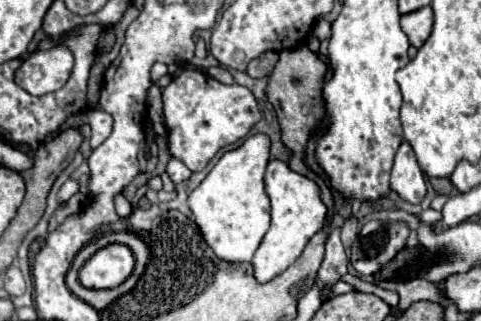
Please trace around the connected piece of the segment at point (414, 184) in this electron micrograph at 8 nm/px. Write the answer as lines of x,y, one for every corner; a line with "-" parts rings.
407,140
401,142
401,146
395,154
395,162
393,162
393,170
391,170
391,188
403,200
407,200
411,204
419,204
427,194
423,172
419,168
419,164
415,160
415,152
411,152
411,146
407,144

